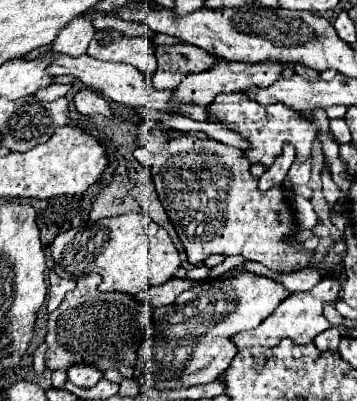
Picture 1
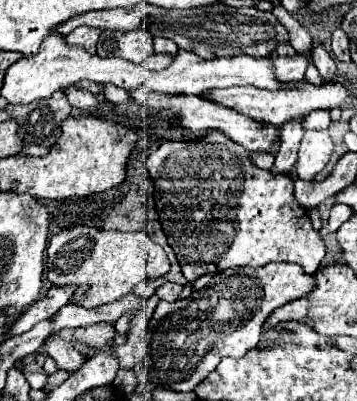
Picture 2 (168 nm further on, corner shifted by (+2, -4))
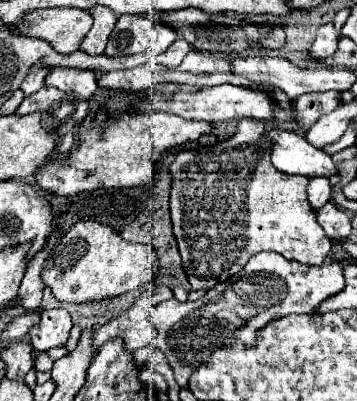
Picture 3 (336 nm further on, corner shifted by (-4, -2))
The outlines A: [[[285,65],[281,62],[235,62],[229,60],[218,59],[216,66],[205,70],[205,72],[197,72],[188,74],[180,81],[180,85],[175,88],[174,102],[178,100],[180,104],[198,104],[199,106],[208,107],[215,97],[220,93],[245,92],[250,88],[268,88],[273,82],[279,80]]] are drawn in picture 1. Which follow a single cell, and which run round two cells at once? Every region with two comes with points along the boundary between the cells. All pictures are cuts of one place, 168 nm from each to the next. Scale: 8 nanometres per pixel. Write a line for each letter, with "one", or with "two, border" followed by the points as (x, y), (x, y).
A: one

